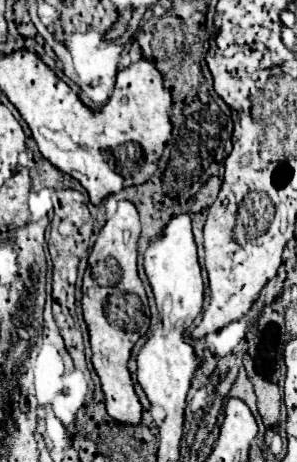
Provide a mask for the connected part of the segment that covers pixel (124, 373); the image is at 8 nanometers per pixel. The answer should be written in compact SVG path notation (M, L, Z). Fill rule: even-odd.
M117 208L103 226L89 256L89 274L83 276L83 314L91 334L93 366L101 378L107 412L115 422L137 426L143 406L135 394L127 362L137 340L149 330L151 310L137 272L137 240L141 222L135 208ZM115 268L121 272L115 282Z

